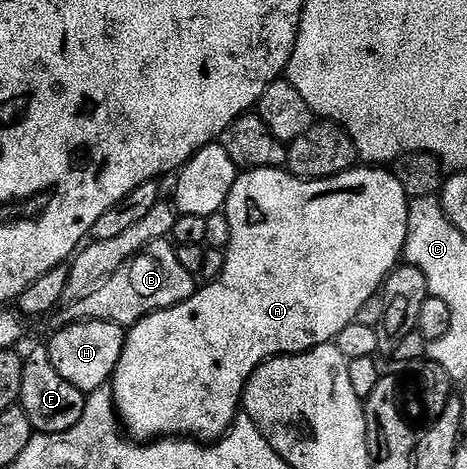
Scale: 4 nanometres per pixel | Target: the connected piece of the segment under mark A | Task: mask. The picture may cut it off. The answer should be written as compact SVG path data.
M219 141L196 151L192 159L180 167L176 178L176 198L174 205L180 214L202 216L209 218L211 214L219 214L225 209L230 220L230 244L225 256L225 270L217 279L201 285L190 300L165 310L154 312L140 322L136 322L127 331L122 348L122 356L118 360L118 368L112 374L110 383L112 394L116 398L116 413L122 423L123 429L136 440L159 440L173 436L191 436L196 440L219 440L227 434L236 415L241 413L244 385L248 378L269 358L281 354L301 354L312 350L316 346L326 346L335 343L348 326L356 321L358 312L362 312L362 304L366 300L377 297L381 293L384 279L401 265L406 244L407 212L410 199L407 192L398 184L395 174L388 168L377 168L372 164L357 164L352 169L342 172L338 176L329 178L295 178L284 168L271 170L250 170L241 173L236 182L238 168L230 156L226 156L226 148L222 148Z

